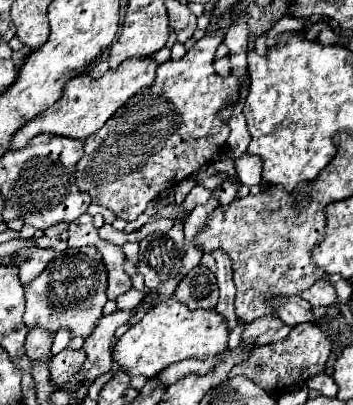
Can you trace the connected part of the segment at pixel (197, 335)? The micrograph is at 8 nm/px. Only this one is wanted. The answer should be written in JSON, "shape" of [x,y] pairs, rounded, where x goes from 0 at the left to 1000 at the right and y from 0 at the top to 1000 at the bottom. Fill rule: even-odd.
{"shape":[[[479,733],[467,748],[428,758],[411,783],[371,802],[320,857],[320,891],[360,921],[360,926],[411,926],[416,936],[439,931],[467,901],[507,896],[524,886],[581,886],[620,867],[643,862],[643,817],[637,793],[615,783],[615,768],[535,768],[513,753],[496,733]]]}

